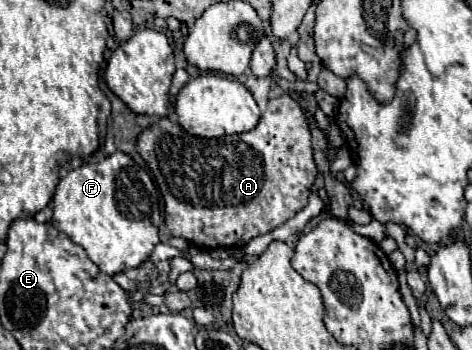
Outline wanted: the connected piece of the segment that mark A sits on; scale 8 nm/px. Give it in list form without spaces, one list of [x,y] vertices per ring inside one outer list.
[[[287,93],[269,99],[257,127],[247,133],[219,139],[201,139],[185,133],[181,125],[165,117],[139,135],[137,151],[151,167],[159,191],[163,193],[165,225],[169,235],[183,237],[201,249],[239,249],[253,237],[281,227],[307,205],[309,191],[317,177],[311,149],[311,131],[305,111],[301,109],[299,101],[295,101]]]

